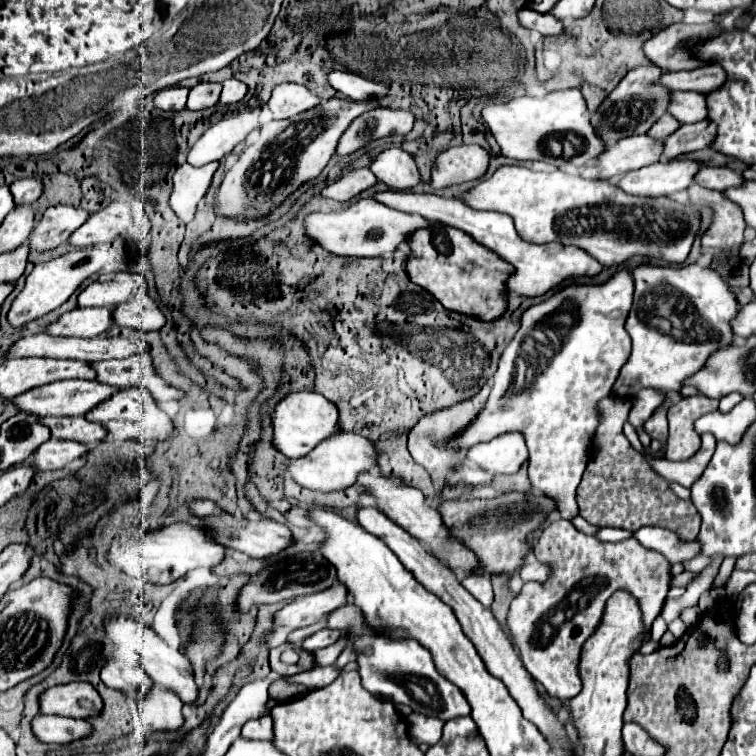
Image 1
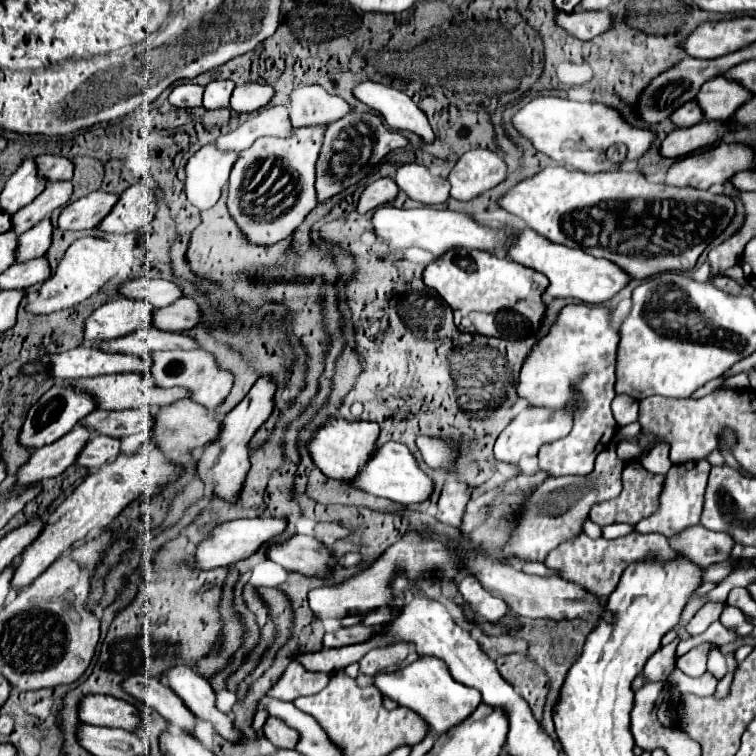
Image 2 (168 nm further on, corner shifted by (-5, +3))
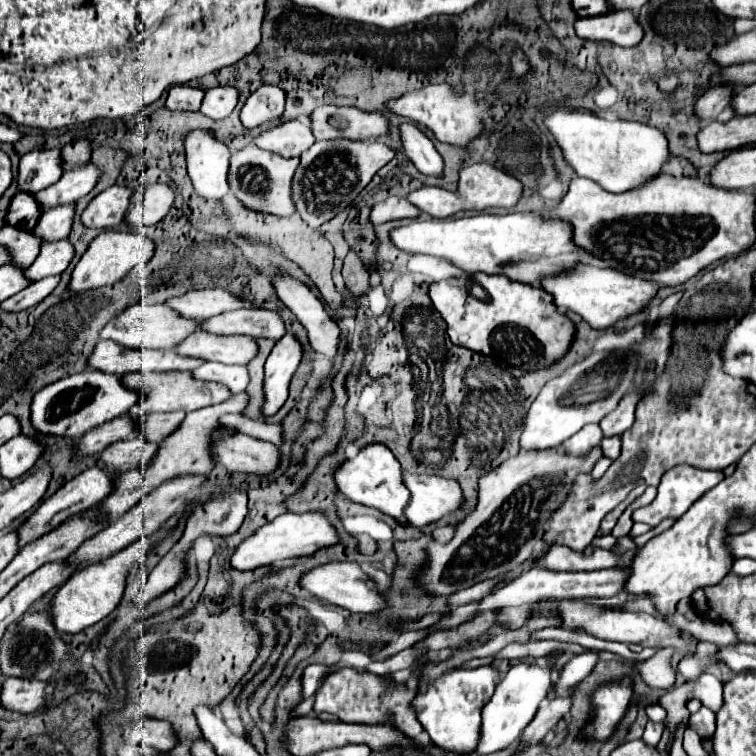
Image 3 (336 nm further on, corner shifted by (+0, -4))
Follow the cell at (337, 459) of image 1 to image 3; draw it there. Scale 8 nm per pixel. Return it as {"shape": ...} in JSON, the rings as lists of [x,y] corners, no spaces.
{"shape":[[[403,469],[405,487],[411,493],[409,505],[405,505],[405,519],[411,525],[423,527],[427,523],[439,521],[447,513],[455,511],[461,503],[459,483],[453,479],[445,479],[439,475],[413,475]]]}

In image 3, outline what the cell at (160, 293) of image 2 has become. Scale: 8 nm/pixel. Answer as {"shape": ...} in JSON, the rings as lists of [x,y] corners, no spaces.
{"shape":[[[191,289],[179,297],[167,299],[165,305],[189,319],[207,319],[223,311],[249,307],[245,301],[233,297],[225,289]]]}

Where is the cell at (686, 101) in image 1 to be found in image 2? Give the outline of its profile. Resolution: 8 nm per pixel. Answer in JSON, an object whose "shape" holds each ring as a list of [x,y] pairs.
{"shape":[[[714,78],[710,82],[706,82],[706,86],[702,86],[702,90],[698,92],[698,102],[702,102],[702,110],[704,110],[704,118],[710,120],[728,120],[744,102],[748,102],[754,94],[738,84],[738,82],[730,82],[730,78]]]}

